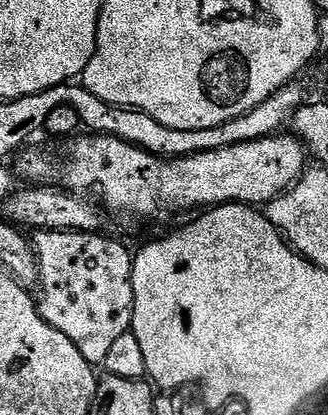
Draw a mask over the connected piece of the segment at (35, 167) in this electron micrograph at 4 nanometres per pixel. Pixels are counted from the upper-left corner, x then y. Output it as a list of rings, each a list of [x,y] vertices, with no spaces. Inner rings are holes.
[[[86,132],[73,140],[54,144],[58,146],[46,146],[43,150],[23,149],[17,155],[16,170],[21,177],[23,174],[30,184],[61,186],[63,190],[75,192],[93,192],[100,196],[103,207],[111,215],[135,214],[138,218],[150,218],[157,210],[174,210],[177,206],[183,206],[186,210],[192,209],[193,206],[213,208],[222,206],[225,202],[245,202],[248,206],[262,208],[273,198],[280,197],[284,191],[290,189],[308,169],[308,151],[305,145],[293,133],[286,133],[244,144],[232,144],[228,148],[212,152],[190,154],[187,158],[167,158],[155,157],[119,138]]]

